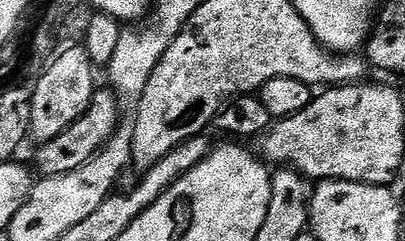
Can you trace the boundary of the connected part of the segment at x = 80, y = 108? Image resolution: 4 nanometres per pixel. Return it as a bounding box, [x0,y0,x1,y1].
[29,45,95,144]

